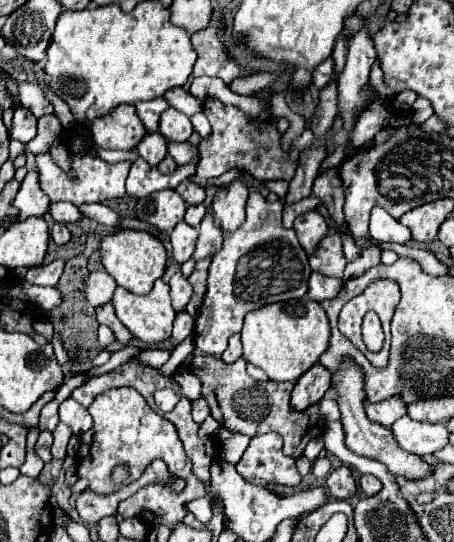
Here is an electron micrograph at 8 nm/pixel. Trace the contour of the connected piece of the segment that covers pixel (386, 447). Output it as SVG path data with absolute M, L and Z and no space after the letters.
M341 358L337 370L333 372L333 378L331 378L331 390L333 394L337 396L337 404L339 404L339 412L341 412L341 424L343 424L343 432L345 432L345 446L359 454L359 456L365 456L369 460L377 460L381 464L387 466L387 470L393 474L393 476L405 476L405 478L425 478L425 476L431 476L431 466L417 454L411 454L411 452L405 452L391 430L387 430L385 426L377 424L377 422L369 422L367 416L365 416L365 374L357 368L357 364L353 364L353 360L349 358Z

